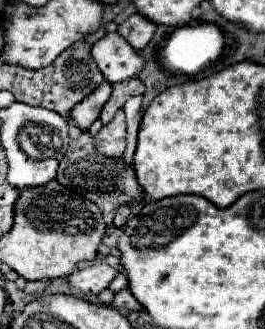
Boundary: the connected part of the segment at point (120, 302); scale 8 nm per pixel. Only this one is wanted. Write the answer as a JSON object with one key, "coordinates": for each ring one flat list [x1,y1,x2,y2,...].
{"coordinates":[[120,290,120,292,116,292,116,294,114,294,114,300,112,300,110,306,116,308,116,310,142,310,140,302,138,302,128,290]]}

